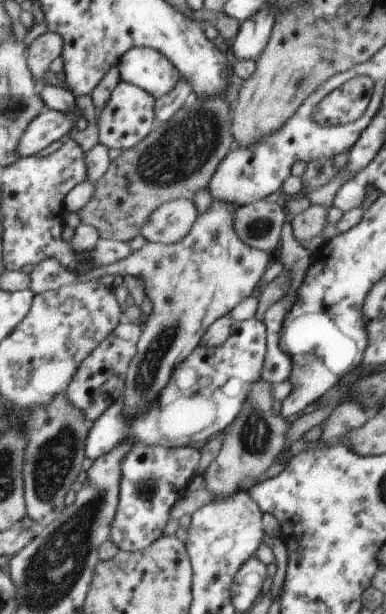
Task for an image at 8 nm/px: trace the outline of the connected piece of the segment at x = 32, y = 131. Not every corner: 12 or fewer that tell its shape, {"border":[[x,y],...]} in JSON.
{"border":[[49,110],[21,135],[19,157],[34,156],[63,141],[75,119]]}

